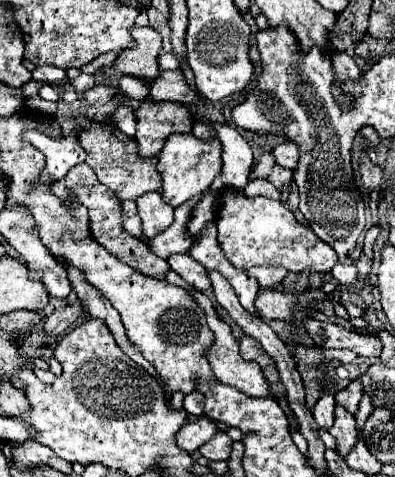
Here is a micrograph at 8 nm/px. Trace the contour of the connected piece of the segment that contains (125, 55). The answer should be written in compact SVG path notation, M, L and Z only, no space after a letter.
M133 26L131 28L131 36L137 40L135 48L123 50L115 64L111 68L105 68L105 74L111 76L119 76L119 74L131 74L131 76L139 76L139 78L147 78L147 80L155 80L159 76L159 62L157 56L161 52L161 36L157 30L153 28L141 28L141 26Z

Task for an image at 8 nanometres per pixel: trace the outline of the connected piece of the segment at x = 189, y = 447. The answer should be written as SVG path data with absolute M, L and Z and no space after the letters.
M205 414L199 416L193 422L187 422L179 432L177 432L177 446L187 450L189 454L197 452L201 444L209 442L215 434L219 432L219 426L215 420L207 418Z

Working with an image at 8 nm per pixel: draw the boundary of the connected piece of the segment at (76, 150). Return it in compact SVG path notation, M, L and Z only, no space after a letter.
M33 128L23 134L23 140L31 142L37 150L45 154L45 164L51 164L51 168L55 168L55 178L61 178L71 166L85 162L85 150L83 146L79 146L79 136L75 128L71 128L69 132L63 130L59 134L59 140L51 134L41 132L39 128Z

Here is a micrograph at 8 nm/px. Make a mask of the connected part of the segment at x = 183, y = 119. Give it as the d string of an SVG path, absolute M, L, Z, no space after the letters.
M145 100L135 112L139 154L143 158L161 152L165 140L173 132L191 132L191 110L181 102L151 102Z

